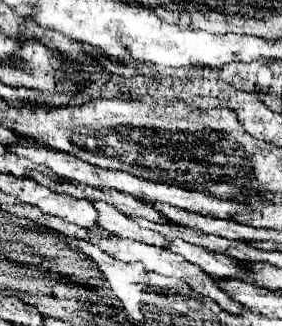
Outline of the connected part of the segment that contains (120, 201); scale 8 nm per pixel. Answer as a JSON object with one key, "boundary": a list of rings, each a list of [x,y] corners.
{"boundary":[[[109,190],[109,202],[117,210],[128,216],[141,217],[161,224],[172,224],[154,208],[140,202],[130,194]]]}

